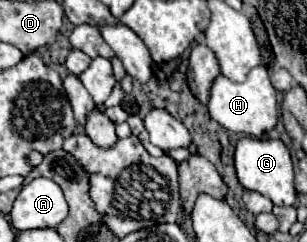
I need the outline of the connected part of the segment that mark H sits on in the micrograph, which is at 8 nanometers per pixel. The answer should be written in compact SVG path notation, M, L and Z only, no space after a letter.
M264 66L252 68L248 78L242 84L228 80L226 76L218 76L212 84L208 110L210 110L210 116L230 132L248 134L254 138L260 138L262 134L270 132L278 122L278 100L266 68Z

